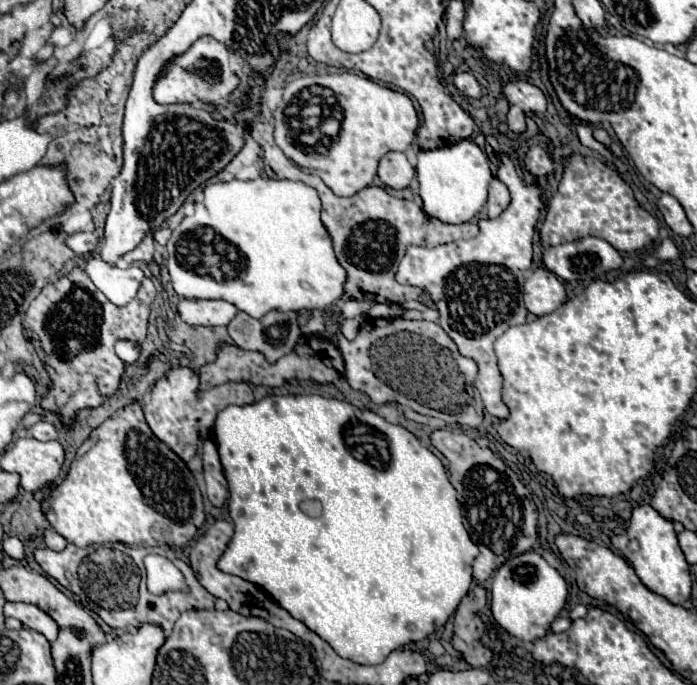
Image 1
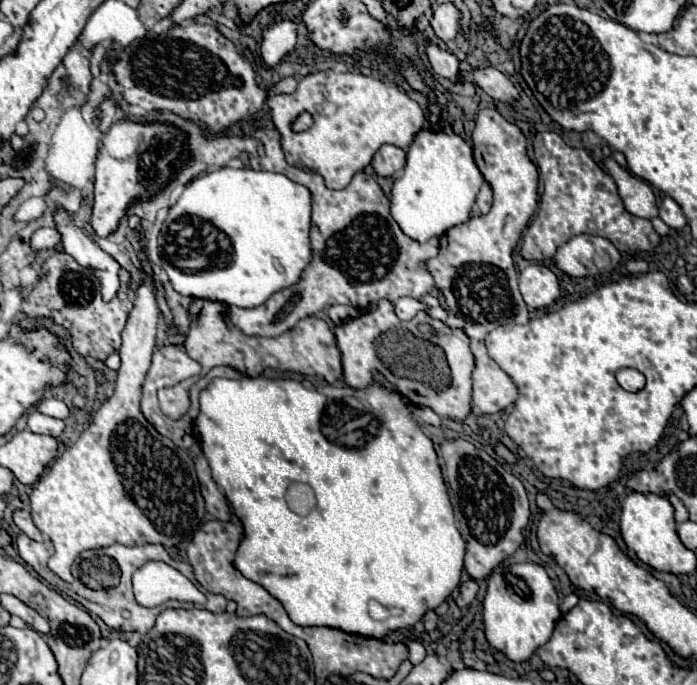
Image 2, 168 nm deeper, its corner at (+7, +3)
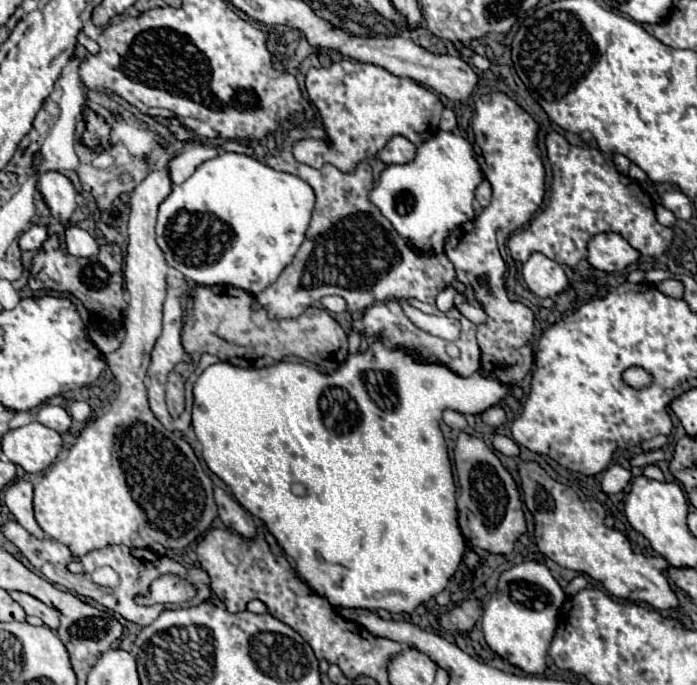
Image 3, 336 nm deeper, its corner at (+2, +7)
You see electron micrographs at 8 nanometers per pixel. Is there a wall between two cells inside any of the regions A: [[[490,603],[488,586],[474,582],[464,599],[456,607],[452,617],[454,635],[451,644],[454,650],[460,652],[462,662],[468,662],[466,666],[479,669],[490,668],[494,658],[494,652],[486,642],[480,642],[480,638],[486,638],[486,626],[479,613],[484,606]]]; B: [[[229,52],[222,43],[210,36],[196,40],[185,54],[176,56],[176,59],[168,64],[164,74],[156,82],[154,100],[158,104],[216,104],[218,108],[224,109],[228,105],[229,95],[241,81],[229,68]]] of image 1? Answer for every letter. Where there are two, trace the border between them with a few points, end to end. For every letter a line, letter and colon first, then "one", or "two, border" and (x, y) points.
A: one
B: one

